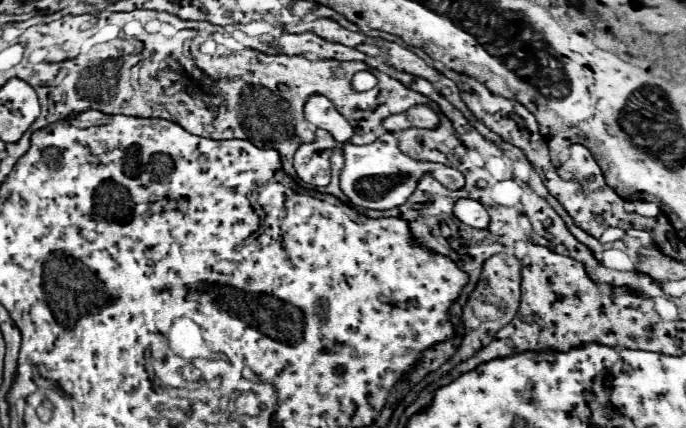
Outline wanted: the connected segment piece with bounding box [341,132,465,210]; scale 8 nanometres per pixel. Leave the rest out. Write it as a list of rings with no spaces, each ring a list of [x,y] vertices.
[[[385,132],[373,144],[367,144],[367,146],[347,144],[343,146],[343,154],[345,154],[345,168],[341,172],[341,190],[355,206],[361,206],[361,208],[389,210],[389,208],[405,204],[407,198],[413,194],[417,182],[425,174],[431,174],[433,178],[437,178],[437,182],[441,182],[447,188],[465,186],[465,178],[459,170],[443,166],[439,162],[419,162],[403,154],[397,148],[397,140],[391,132]]]

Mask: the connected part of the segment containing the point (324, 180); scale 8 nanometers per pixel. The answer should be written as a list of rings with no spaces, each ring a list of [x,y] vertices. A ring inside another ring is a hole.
[[[323,130],[323,136],[317,136],[317,140],[301,144],[295,152],[295,170],[299,178],[313,186],[327,186],[331,180],[329,158],[335,146],[337,142],[327,130]]]

